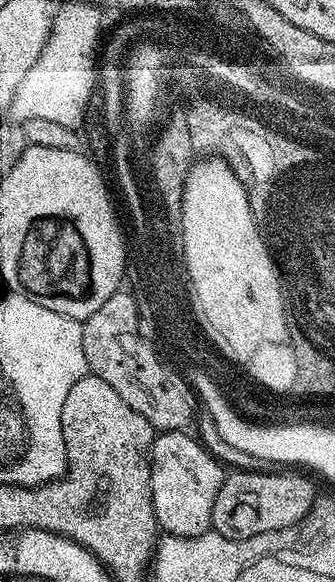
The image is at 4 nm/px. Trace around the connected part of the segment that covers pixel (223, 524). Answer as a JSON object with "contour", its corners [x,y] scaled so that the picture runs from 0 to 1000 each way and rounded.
{"contour":[[[896,809],[848,811],[860,813],[704,813],[696,820],[693,814],[672,818],[651,857],[639,857],[633,909],[675,926],[719,930],[887,902],[931,875],[949,842],[931,835],[928,818]]]}

